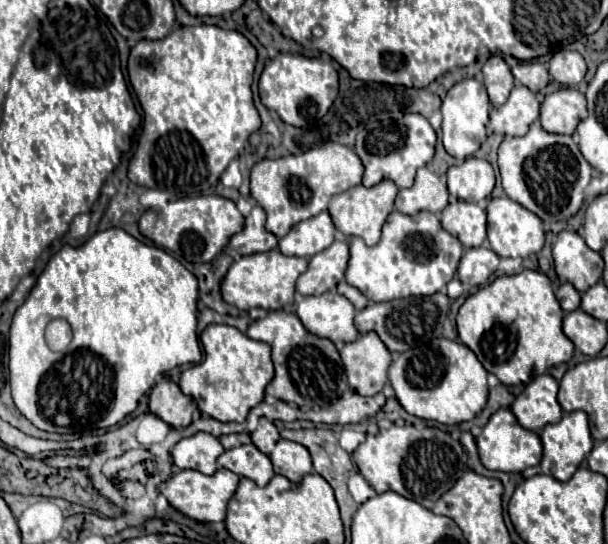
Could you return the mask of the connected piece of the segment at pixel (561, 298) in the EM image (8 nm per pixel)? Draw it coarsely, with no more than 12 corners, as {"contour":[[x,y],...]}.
{"contour":[[571,283],[557,289],[561,309],[579,309],[581,295]]}

